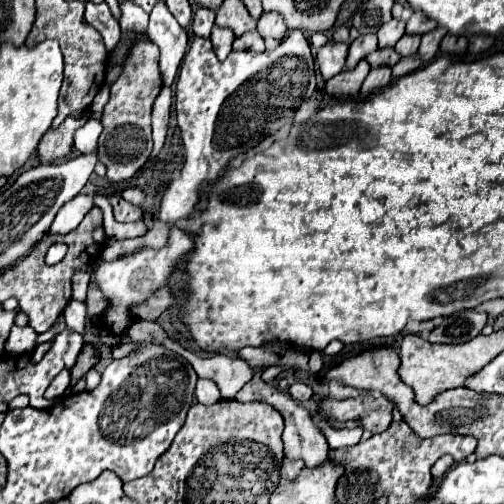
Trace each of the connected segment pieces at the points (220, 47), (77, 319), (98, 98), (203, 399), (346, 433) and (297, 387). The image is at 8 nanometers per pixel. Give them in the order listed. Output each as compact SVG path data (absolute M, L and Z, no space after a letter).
M213 27L213 31L211 31L211 43L213 43L213 51L215 51L215 55L217 55L217 59L219 61L223 61L229 53L231 53L231 43L233 43L233 39L235 39L235 35L233 35L233 31L229 31L229 29L221 29L221 27Z
M71 299L63 310L63 315L66 325L84 336L86 328L84 323L86 319L85 303Z
M105 85L105 87L101 87L101 91L95 95L91 103L91 111L93 111L93 113L101 113L107 101L109 101L109 87Z
M199 379L195 387L195 399L203 405L213 405L221 399L217 385L211 379Z
M323 419L319 421L319 427L323 429L331 449L339 449L339 447L347 447L347 445L357 445L361 435L363 435L361 427L355 427L355 429L333 429Z
M293 383L287 391L289 391L289 395L291 395L295 401L299 401L299 403L305 403L305 401L311 399L311 387L307 387L307 385L303 385L303 383Z

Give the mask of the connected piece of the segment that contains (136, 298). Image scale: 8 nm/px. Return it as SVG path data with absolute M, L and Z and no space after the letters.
M173 227L167 245L161 249L141 249L137 253L117 259L117 261L103 261L97 267L95 275L97 275L101 291L111 299L111 307L103 313L105 327L109 331L113 331L115 335L123 335L123 331L135 321L135 315L131 313L129 305L139 303L139 301L147 299L149 295L153 295L153 291L157 287L161 287L169 279L173 269L179 265L181 255L187 255L191 251L191 247L193 247L193 239L189 235L185 235L183 231L179 231L177 227Z

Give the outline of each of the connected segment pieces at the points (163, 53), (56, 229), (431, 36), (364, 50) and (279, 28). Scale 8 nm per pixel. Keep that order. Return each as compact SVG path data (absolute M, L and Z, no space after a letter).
M165 1L157 3L157 7L149 15L147 37L159 47L159 68L164 86L172 86L179 70L179 63L187 51L187 31L175 21L169 13Z
M79 193L77 197L73 197L71 201L67 201L57 217L53 219L53 225L51 225L51 233L59 233L59 235L67 235L69 231L73 231L81 219L93 209L93 193L91 195L85 195L85 193Z
M437 27L437 29L423 35L421 47L419 47L419 57L421 57L423 63L431 63L435 59L437 51L439 51L439 43L445 37L445 33L447 33L445 27Z
M359 35L351 45L349 45L349 55L347 55L347 69L353 69L359 59L363 59L369 51L377 49L377 35Z
M263 11L263 15L257 21L257 31L261 37L273 37L277 41L281 41L287 33L287 25L281 17L281 13L277 11Z

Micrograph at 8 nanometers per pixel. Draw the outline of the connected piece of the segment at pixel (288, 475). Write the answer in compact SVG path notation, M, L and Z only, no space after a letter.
M283 457L283 467L281 467L281 477L285 479L293 479L299 471L301 471L303 463L301 461L289 461L287 457Z

